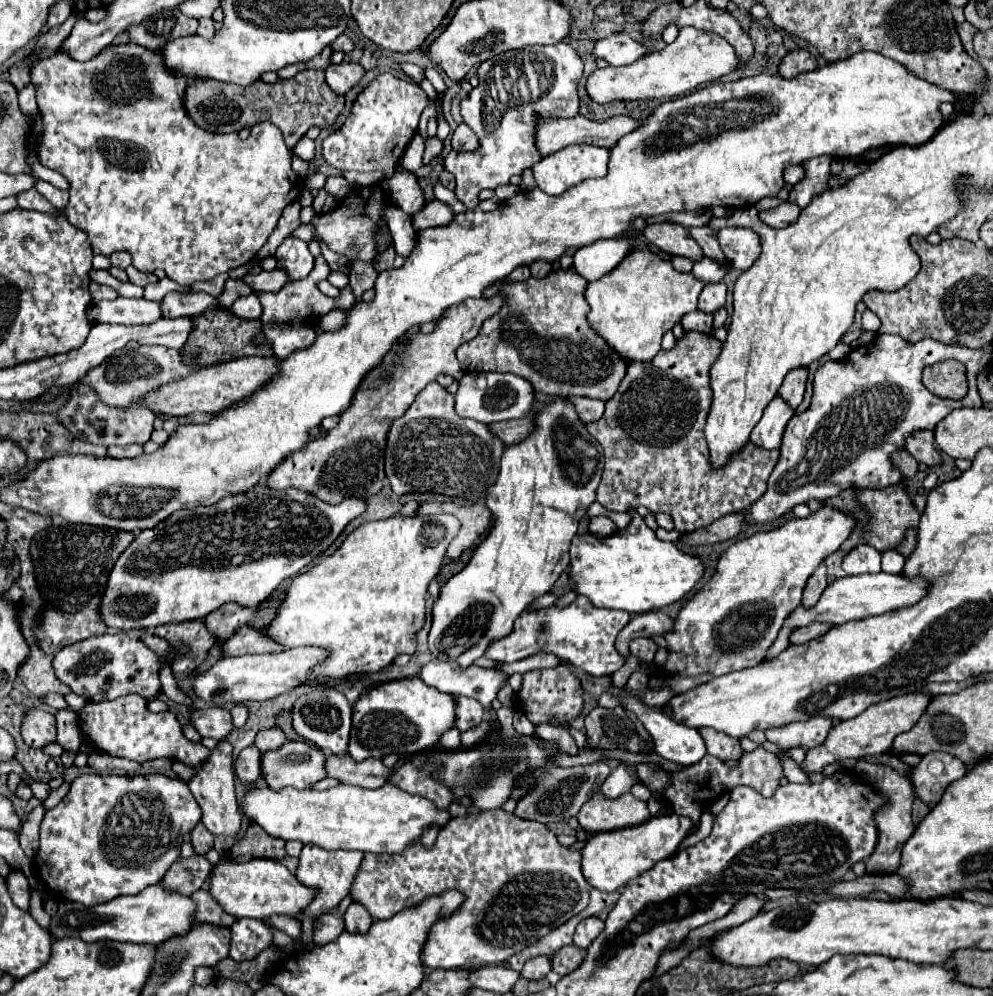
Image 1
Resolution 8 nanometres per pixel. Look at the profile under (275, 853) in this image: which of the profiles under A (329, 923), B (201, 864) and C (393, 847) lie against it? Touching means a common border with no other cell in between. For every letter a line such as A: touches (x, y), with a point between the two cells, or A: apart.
A: apart
B: apart
C: touches (267, 832)

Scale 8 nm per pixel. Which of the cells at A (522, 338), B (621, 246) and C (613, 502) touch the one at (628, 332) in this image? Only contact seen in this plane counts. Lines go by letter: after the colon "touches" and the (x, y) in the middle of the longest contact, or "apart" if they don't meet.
A: touches (597, 332)
B: touches (612, 269)
C: touches (646, 361)

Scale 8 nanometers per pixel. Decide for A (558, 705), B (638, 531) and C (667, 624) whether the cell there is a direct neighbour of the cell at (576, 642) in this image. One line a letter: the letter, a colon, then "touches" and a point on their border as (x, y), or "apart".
A: touches (565, 664)
B: touches (603, 606)
C: touches (618, 635)

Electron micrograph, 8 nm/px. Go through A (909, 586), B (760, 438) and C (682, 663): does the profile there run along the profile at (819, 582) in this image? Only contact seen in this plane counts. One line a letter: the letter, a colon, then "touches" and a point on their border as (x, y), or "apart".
A: touches (817, 600)
B: apart
C: touches (807, 582)

